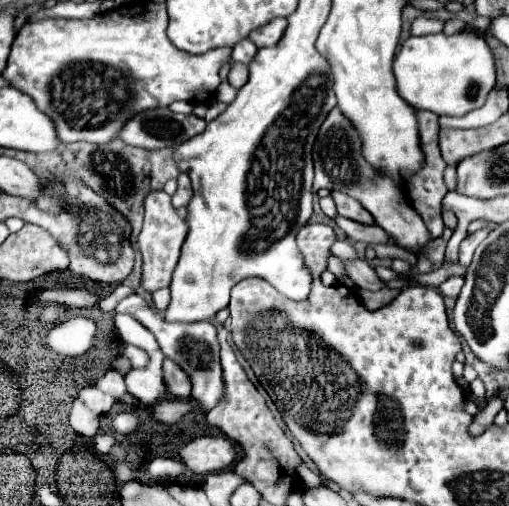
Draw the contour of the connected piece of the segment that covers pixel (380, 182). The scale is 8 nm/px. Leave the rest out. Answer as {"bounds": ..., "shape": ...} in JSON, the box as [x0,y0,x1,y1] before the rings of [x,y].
{"bounds":[313,107,433,255],"shape":[[[335,107],[331,109],[329,117],[319,129],[315,147],[313,147],[313,163],[315,163],[315,181],[313,181],[313,193],[319,189],[329,189],[329,191],[341,191],[353,199],[357,199],[373,217],[379,227],[383,227],[395,241],[397,245],[405,247],[411,253],[425,255],[429,243],[433,241],[429,229],[421,221],[421,217],[401,203],[403,195],[401,189],[389,181],[389,177],[381,177],[361,155],[361,141],[353,125],[343,117],[343,113]]]}

